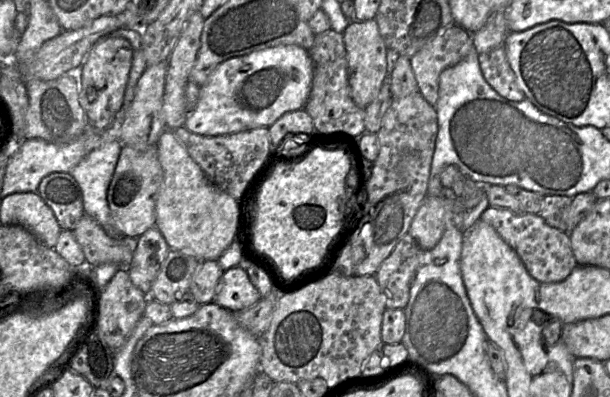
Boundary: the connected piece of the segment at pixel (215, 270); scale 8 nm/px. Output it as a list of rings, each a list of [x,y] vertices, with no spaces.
[[[218,260],[200,262],[190,284],[190,292],[200,305],[214,302],[217,286],[223,273],[224,270]]]

